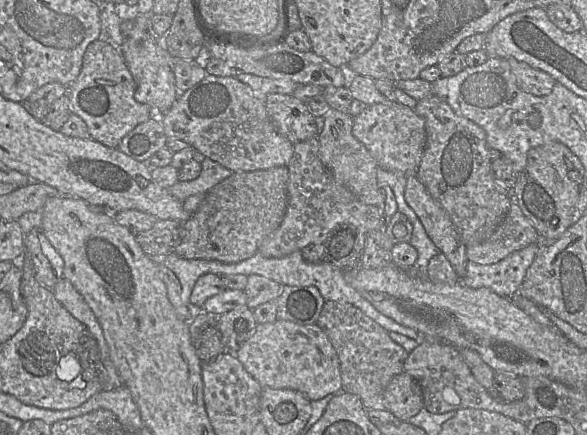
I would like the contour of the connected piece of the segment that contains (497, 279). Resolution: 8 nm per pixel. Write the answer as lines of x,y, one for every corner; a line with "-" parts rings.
533,243
488,265
468,260
466,273
460,281
468,287
490,288
500,296
511,298
519,292
526,272
540,249
541,243

